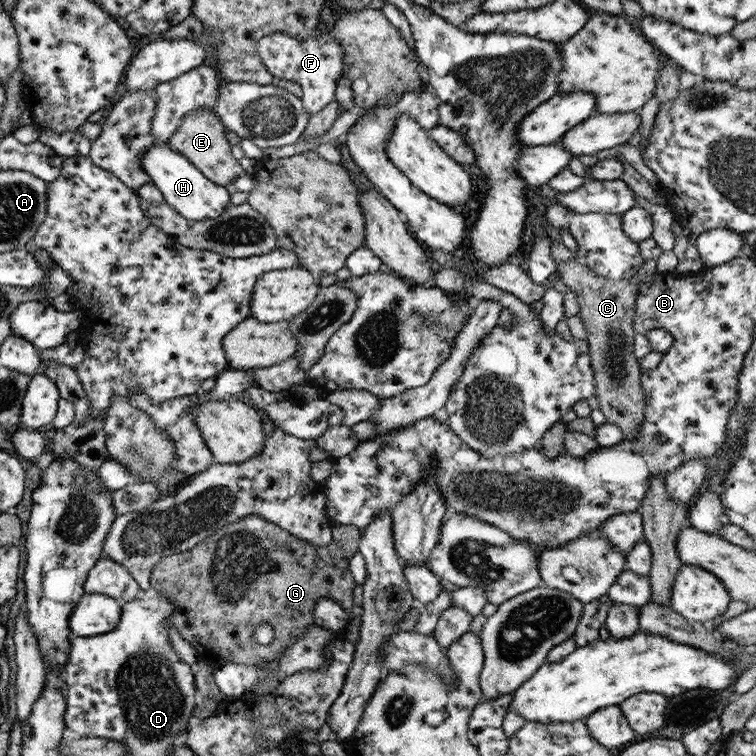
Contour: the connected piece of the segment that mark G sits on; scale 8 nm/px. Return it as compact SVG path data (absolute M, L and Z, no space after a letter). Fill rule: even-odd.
M257 515L238 518L212 531L189 550L160 558L151 566L149 582L151 588L173 604L172 626L195 650L196 658L213 669L227 662L251 666L261 660L271 661L281 655L285 645L301 635L307 625L313 625L313 607L319 598L329 597L350 612L353 607L351 590L355 586L348 561L343 558L343 550L337 542L331 540L326 547L308 550L299 538ZM261 623L273 627L273 640L269 644L257 644L253 640L253 629Z

